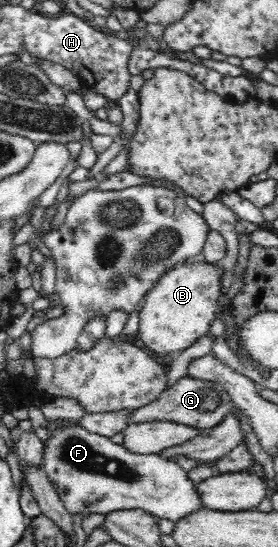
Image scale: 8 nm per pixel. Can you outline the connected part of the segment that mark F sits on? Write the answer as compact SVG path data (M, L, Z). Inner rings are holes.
M65 420L51 422L51 426L50 438L44 442L42 468L72 515L79 512L105 515L115 510L143 509L153 516L177 523L187 514L205 509L203 501L199 500L196 484L189 479L188 472L161 454L133 454L123 444L114 444L109 438L89 433L83 427L67 425Z

